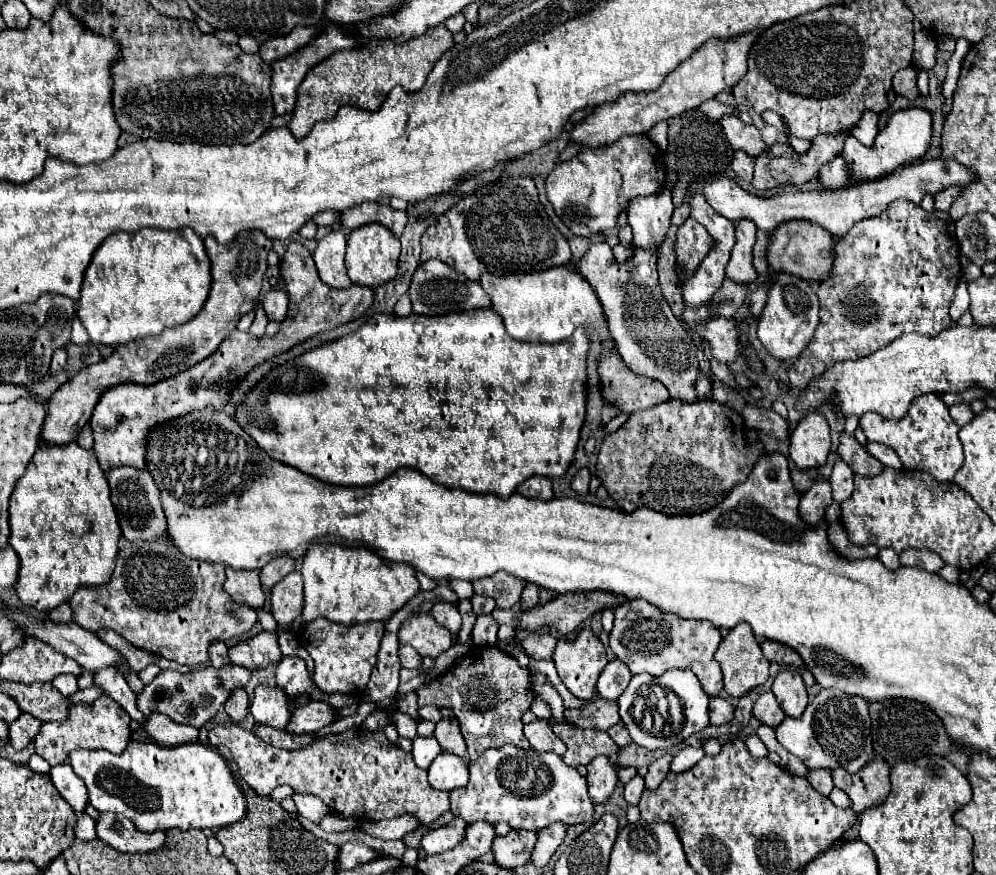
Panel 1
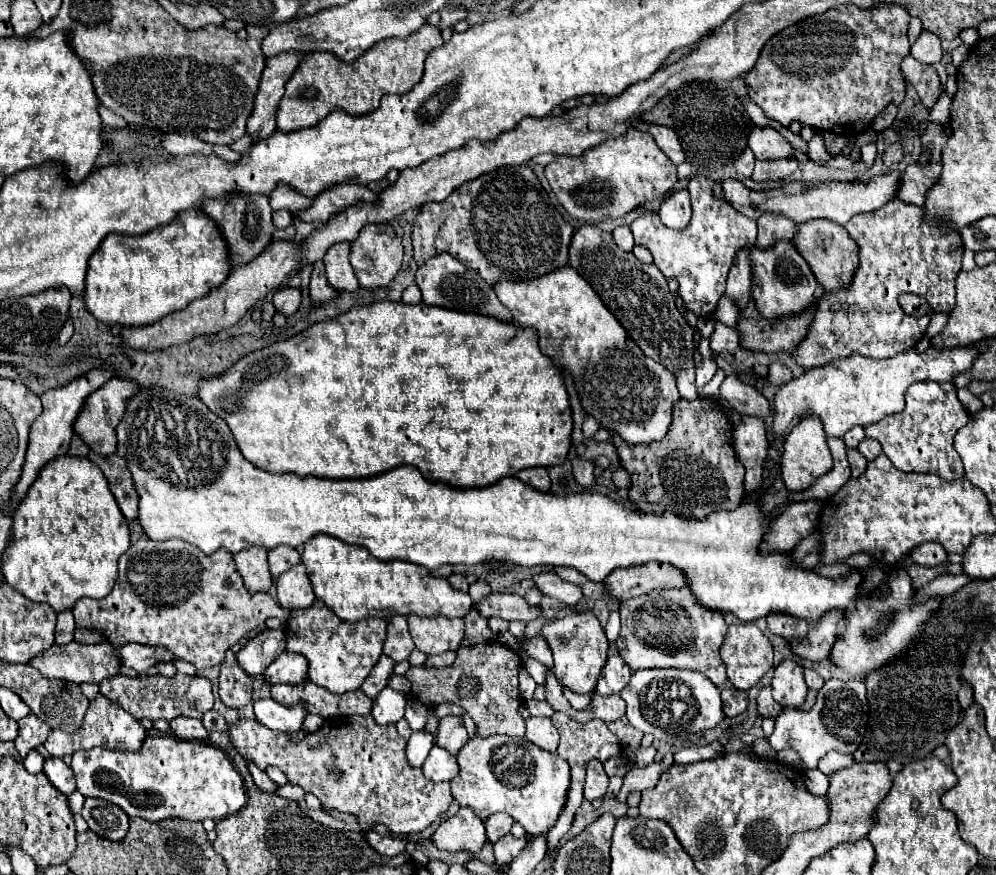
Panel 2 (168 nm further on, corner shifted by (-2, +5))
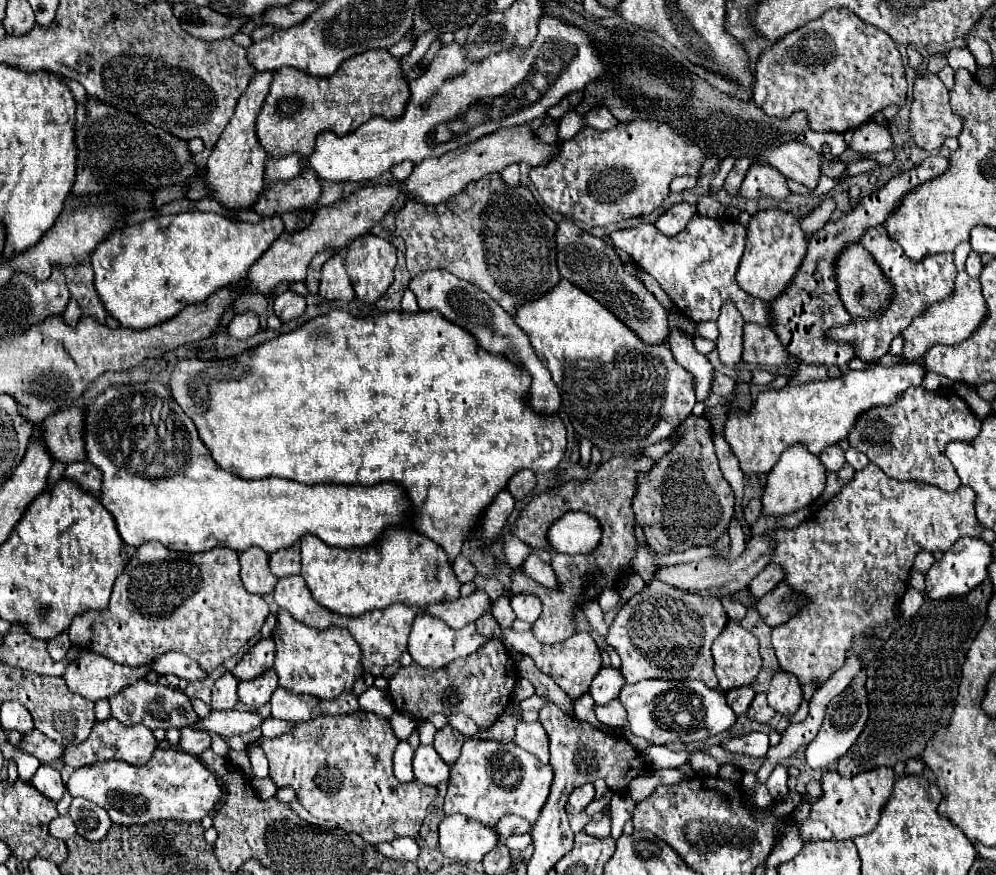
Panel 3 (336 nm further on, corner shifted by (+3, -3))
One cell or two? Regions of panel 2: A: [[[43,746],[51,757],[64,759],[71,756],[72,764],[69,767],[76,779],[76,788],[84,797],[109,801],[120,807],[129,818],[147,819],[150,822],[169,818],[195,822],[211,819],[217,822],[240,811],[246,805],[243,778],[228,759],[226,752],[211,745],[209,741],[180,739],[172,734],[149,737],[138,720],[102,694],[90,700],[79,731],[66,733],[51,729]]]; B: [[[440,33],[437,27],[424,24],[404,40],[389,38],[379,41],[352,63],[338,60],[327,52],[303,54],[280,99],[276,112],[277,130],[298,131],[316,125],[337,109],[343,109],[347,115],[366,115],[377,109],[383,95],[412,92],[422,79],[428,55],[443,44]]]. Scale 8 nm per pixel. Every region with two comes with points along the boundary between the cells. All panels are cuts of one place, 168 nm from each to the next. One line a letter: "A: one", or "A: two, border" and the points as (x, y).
A: two, border (146, 735), (138, 750), (112, 750), (95, 747), (78, 750), (71, 756)
B: one

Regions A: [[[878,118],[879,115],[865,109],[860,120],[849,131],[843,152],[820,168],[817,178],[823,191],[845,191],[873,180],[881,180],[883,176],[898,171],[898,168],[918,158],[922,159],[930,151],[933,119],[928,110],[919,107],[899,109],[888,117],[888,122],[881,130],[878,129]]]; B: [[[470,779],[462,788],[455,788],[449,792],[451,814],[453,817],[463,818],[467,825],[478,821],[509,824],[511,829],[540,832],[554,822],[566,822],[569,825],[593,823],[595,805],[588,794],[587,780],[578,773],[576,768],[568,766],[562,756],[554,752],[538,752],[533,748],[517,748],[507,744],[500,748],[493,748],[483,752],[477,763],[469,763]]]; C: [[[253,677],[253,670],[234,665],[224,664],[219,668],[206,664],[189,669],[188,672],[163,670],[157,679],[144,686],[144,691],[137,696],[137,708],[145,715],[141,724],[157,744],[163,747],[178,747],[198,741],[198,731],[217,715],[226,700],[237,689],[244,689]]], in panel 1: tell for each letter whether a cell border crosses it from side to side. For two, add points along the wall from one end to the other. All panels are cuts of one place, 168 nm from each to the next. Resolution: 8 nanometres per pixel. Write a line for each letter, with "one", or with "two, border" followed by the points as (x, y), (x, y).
A: two, border (879, 130), (870, 146), (863, 145), (855, 137), (849, 135)
B: one
C: two, border (145, 715), (152, 711), (160, 711), (179, 723), (188, 723), (198, 729)

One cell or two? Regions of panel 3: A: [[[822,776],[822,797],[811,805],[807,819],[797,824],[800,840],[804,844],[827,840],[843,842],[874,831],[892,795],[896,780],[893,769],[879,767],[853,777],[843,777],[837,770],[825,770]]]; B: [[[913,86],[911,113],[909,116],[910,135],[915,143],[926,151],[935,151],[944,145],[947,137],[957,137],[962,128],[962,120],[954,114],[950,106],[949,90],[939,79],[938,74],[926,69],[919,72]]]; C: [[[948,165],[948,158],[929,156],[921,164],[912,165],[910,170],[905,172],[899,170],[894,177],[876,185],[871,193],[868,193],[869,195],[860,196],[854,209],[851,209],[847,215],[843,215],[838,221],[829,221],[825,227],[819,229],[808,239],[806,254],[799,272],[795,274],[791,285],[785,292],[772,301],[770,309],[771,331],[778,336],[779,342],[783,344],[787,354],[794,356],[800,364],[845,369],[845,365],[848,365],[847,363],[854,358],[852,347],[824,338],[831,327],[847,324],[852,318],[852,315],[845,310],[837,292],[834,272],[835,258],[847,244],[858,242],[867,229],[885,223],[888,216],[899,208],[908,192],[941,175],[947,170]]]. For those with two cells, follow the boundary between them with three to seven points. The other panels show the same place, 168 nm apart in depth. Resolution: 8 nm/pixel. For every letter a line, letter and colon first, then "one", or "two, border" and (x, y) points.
A: one
B: one
C: one

